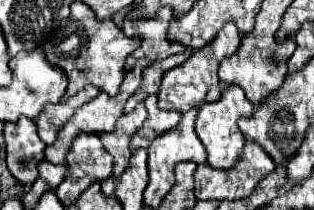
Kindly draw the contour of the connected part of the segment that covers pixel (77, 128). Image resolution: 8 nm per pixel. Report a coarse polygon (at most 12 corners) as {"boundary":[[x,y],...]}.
{"boundary":[[150,60],[136,62],[116,98],[100,92],[80,106],[46,146],[46,160],[66,166],[78,134],[114,130]]}

